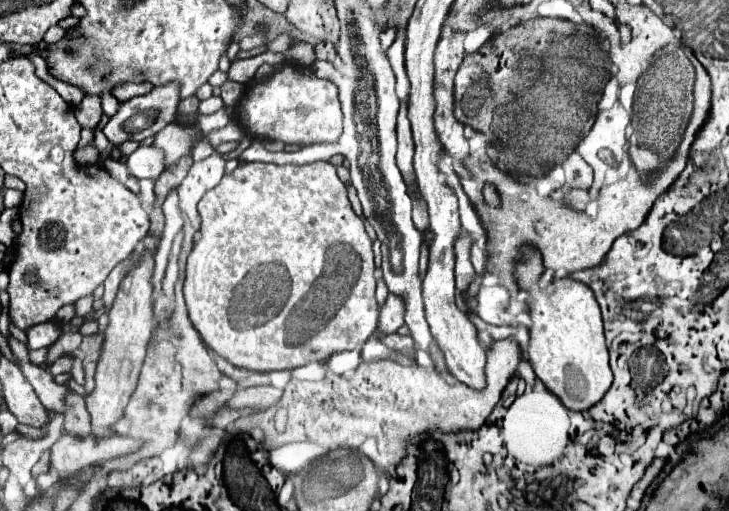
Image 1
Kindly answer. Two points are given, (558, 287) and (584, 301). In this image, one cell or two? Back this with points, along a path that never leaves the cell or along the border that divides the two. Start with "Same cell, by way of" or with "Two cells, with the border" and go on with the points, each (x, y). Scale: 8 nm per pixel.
Same cell, by way of (580, 305)

